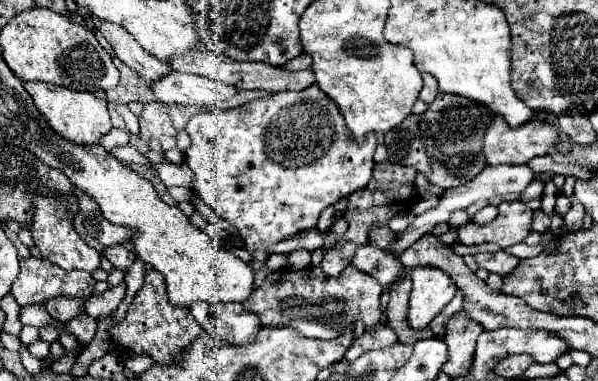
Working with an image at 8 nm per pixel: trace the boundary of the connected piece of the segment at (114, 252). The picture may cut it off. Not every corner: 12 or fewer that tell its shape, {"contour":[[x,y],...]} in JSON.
{"contour":[[122,245],[104,249],[102,257],[124,275],[136,257]]}

